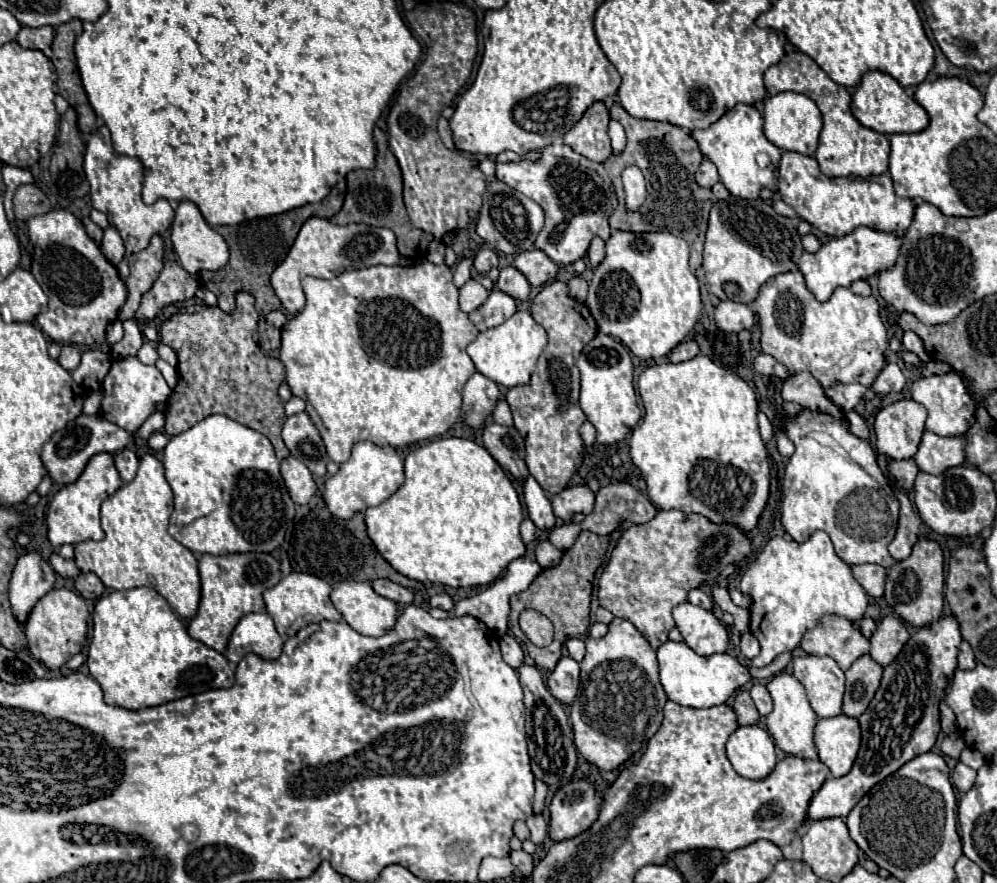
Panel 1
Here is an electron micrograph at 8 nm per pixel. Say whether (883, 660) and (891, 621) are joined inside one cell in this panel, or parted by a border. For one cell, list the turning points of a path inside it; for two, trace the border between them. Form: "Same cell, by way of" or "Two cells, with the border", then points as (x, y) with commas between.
Same cell, by way of (884, 641)

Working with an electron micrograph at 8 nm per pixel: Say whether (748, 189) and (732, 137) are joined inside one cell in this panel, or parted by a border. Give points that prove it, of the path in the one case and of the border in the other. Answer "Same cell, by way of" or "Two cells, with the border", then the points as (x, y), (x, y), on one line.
Same cell, by way of (740, 167)

